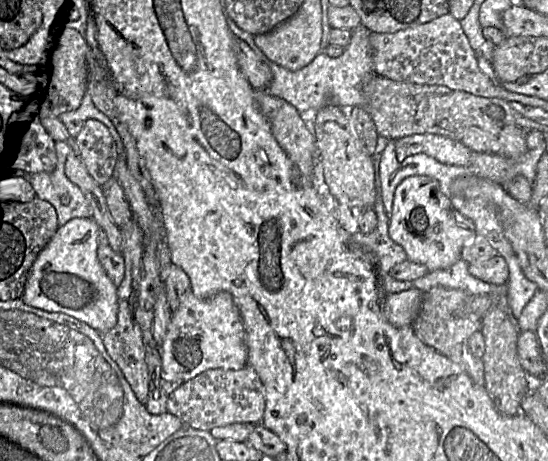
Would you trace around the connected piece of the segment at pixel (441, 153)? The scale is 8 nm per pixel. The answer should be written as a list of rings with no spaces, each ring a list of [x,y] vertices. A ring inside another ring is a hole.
[[[437,134],[408,135],[395,140],[394,143],[399,162],[409,156],[423,153],[443,164],[464,166],[469,163],[473,153],[462,143]]]

